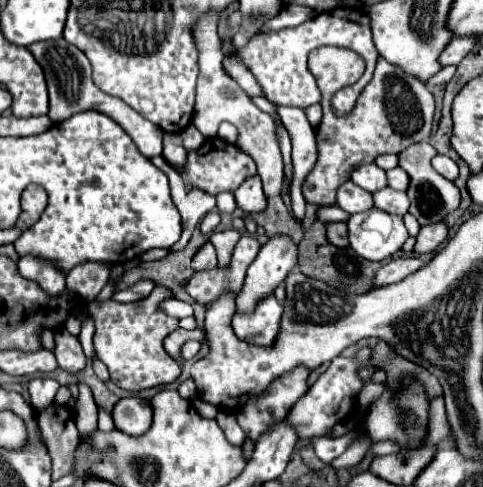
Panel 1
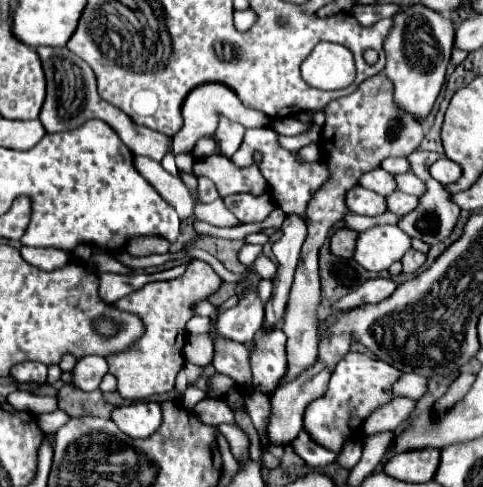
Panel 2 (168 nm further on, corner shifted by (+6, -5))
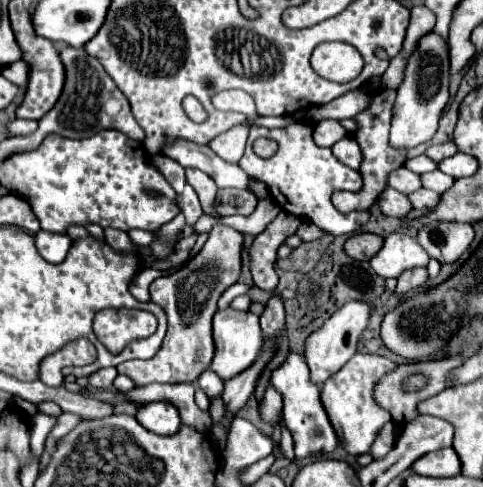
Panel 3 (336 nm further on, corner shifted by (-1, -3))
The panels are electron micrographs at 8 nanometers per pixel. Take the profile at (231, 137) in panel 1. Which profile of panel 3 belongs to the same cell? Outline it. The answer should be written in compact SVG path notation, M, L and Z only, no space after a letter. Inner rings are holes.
M234 126L222 134L218 134L208 146L226 162L238 162L244 154L248 130L244 126Z

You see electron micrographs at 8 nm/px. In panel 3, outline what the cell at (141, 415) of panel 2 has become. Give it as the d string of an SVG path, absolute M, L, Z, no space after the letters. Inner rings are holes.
M152 402L140 406L136 420L150 432L162 434L162 436L172 436L180 430L182 420L176 410L176 406L168 402Z

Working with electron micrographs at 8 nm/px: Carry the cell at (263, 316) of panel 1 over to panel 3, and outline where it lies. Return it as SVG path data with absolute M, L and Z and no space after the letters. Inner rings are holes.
M290 352L284 366L276 368L276 372L272 374L270 386L274 386L284 396L284 422L292 432L296 458L308 458L312 454L332 452L338 444L338 438L320 400L320 388L316 388L316 384L310 380L310 370L306 362L298 354Z

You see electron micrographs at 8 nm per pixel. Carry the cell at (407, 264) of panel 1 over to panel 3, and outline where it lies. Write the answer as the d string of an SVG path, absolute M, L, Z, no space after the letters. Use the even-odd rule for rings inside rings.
M348 302L332 318L328 318L320 330L316 330L306 340L306 364L310 368L310 378L316 386L322 386L332 374L336 374L336 370L344 366L344 362L348 362L348 358L352 358L352 354L356 352L356 342L366 326L368 326L368 304Z

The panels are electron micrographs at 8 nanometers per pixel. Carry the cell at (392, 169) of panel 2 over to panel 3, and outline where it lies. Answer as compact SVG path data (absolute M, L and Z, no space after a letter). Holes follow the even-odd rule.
M422 154L422 156L416 156L416 158L412 158L412 160L408 160L406 164L404 164L406 168L410 168L412 172L418 172L418 174L426 174L426 172L434 172L436 168L438 168L438 164L434 162L434 160L430 160L426 154Z

